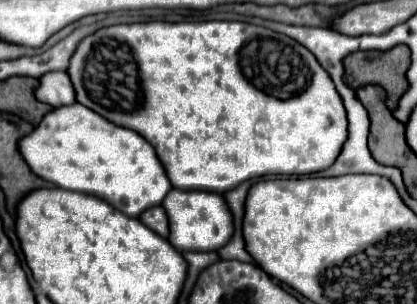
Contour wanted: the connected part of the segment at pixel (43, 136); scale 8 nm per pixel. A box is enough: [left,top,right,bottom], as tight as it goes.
[18,103,172,217]

